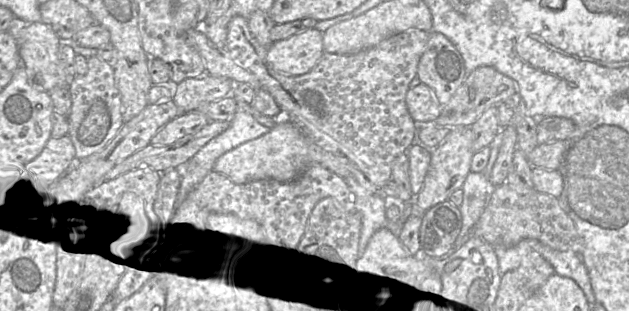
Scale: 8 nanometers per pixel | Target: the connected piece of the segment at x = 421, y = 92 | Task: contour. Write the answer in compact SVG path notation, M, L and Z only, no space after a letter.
M424 84L410 87L406 94L406 106L416 124L435 122L443 107Z

